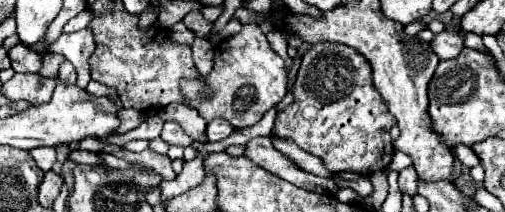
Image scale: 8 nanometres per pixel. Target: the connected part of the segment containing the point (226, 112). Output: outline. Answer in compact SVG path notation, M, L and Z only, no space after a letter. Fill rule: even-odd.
M251 22L245 24L239 34L229 36L215 46L213 70L209 72L205 82L183 80L181 90L189 106L195 108L199 116L205 118L205 122L223 118L229 120L235 128L247 128L257 124L269 108L277 106L285 98L287 94L285 62L277 52L271 50L263 30ZM203 92L211 92L213 98L203 100L201 98Z

